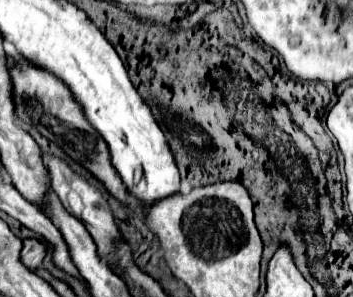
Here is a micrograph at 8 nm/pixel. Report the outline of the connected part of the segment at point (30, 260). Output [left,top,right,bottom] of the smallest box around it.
[21,239,45,271]

